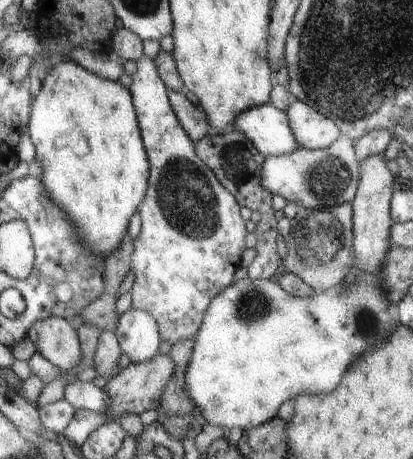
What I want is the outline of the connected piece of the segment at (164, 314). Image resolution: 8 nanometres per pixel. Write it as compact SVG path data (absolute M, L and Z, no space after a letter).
M144 54L137 60L137 70L132 75L132 93L143 143L150 158L150 183L147 194L140 203L141 230L133 240L131 270L135 281L130 292L131 306L149 312L160 325L163 339L175 345L182 339L194 339L203 324L203 316L211 300L223 291L234 278L236 268L246 248L246 223L240 216L240 204L233 193L216 178L204 161L190 146L187 131L170 103L167 85L159 75L156 62Z

